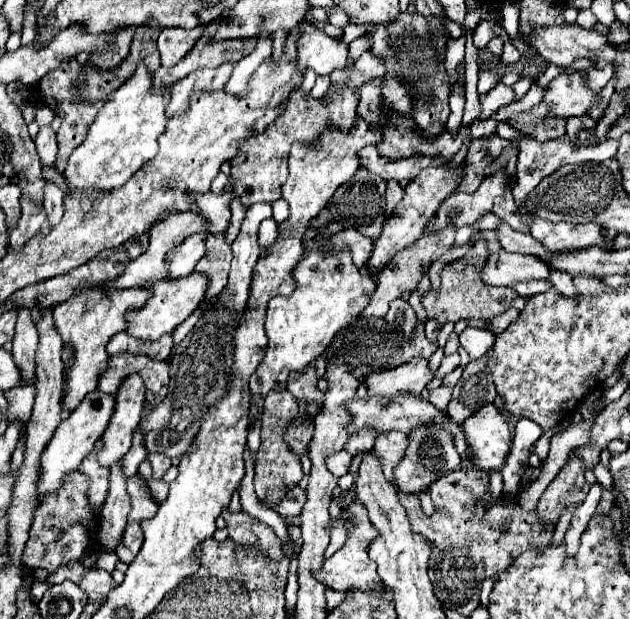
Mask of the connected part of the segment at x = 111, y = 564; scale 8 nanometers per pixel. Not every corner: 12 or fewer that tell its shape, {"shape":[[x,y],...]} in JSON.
{"shape":[[99,553],[99,569],[113,573],[119,559],[115,553]]}

